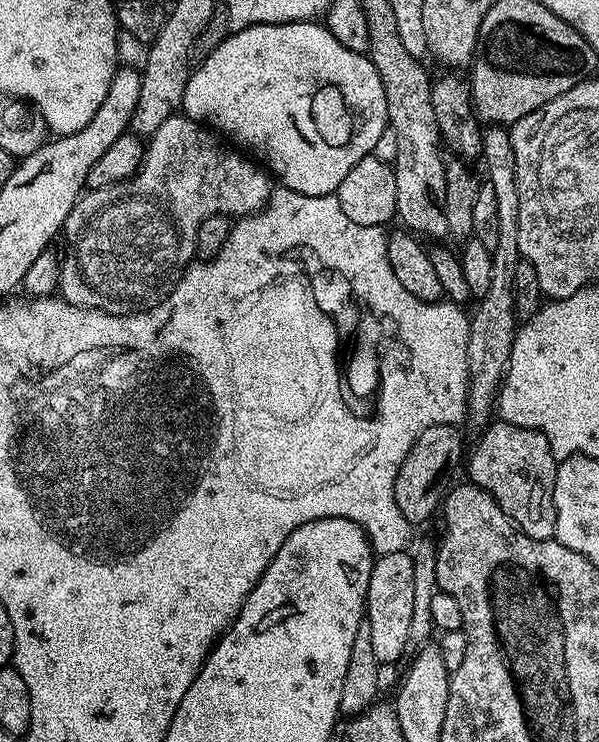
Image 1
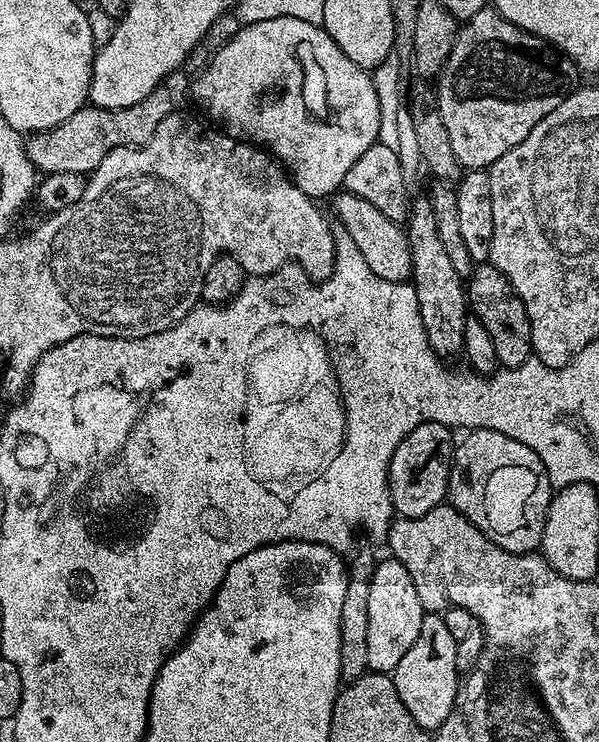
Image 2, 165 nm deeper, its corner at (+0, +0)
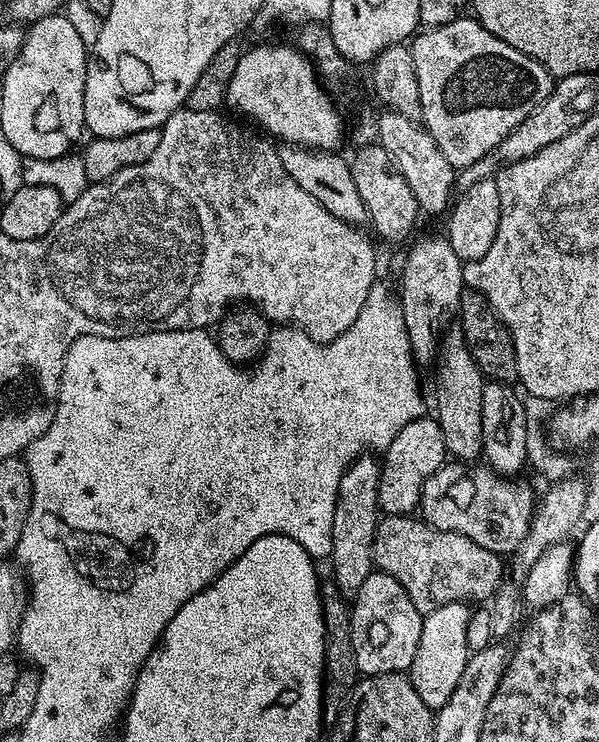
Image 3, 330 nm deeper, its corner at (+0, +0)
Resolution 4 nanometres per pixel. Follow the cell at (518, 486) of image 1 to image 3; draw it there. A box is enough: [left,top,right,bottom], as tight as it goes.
[419,462,534,554]

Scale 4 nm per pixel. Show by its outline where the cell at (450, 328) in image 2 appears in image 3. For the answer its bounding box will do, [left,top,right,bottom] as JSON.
[436,326,486,462]

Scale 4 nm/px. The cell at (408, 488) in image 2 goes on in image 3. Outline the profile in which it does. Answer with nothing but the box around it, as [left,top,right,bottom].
[378,414,445,516]

